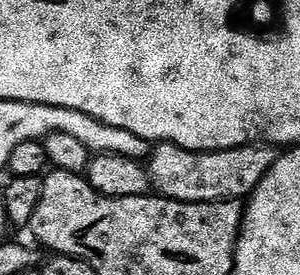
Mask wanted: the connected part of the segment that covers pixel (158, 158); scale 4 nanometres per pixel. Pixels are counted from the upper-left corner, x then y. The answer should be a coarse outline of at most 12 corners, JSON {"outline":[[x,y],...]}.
{"outline":[[161,142],[147,157],[166,200],[241,200],[278,153]]}

